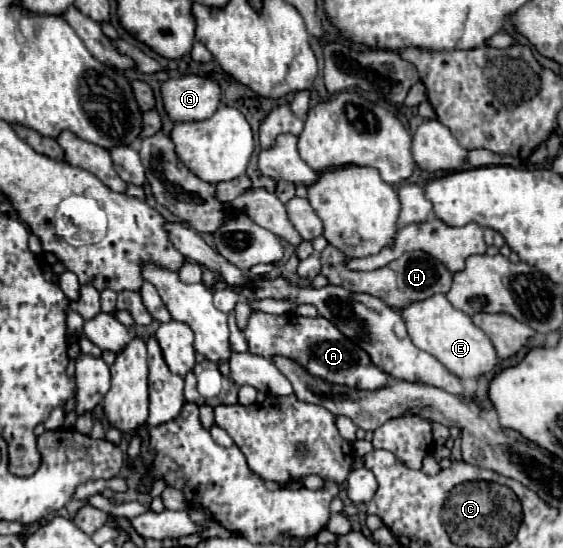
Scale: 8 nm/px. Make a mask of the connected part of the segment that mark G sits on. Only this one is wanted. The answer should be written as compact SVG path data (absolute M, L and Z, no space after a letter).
M185 74L181 78L169 78L161 86L161 96L171 120L207 120L221 102L221 88L211 78Z

